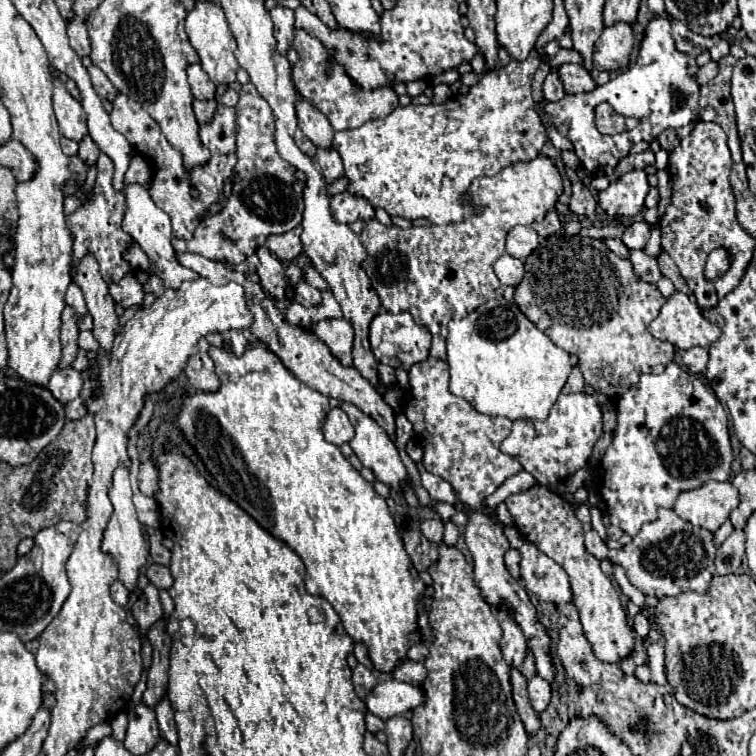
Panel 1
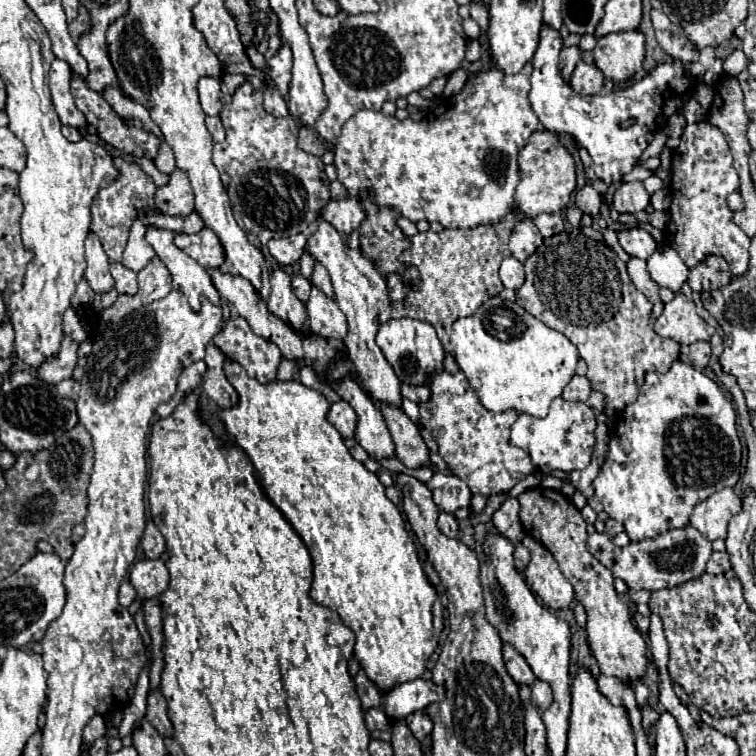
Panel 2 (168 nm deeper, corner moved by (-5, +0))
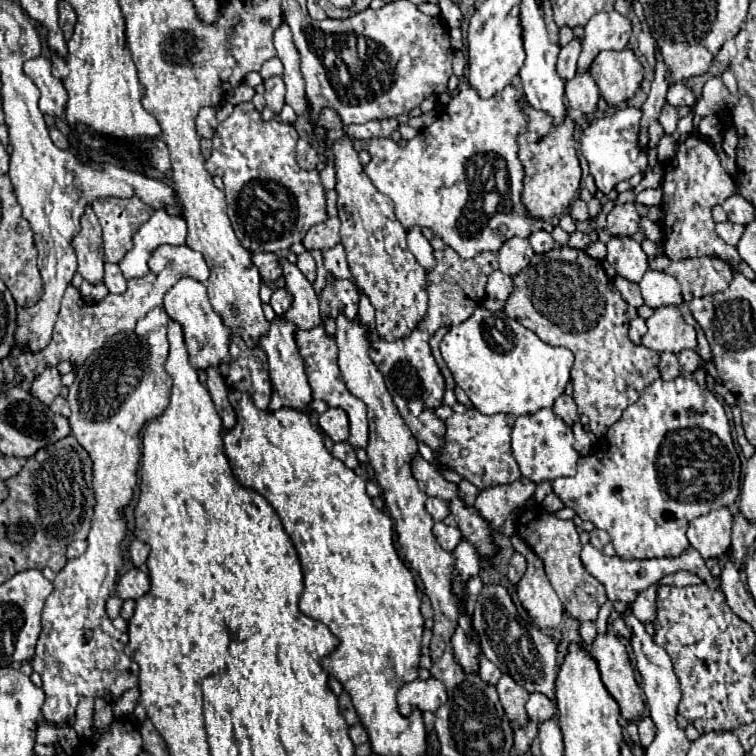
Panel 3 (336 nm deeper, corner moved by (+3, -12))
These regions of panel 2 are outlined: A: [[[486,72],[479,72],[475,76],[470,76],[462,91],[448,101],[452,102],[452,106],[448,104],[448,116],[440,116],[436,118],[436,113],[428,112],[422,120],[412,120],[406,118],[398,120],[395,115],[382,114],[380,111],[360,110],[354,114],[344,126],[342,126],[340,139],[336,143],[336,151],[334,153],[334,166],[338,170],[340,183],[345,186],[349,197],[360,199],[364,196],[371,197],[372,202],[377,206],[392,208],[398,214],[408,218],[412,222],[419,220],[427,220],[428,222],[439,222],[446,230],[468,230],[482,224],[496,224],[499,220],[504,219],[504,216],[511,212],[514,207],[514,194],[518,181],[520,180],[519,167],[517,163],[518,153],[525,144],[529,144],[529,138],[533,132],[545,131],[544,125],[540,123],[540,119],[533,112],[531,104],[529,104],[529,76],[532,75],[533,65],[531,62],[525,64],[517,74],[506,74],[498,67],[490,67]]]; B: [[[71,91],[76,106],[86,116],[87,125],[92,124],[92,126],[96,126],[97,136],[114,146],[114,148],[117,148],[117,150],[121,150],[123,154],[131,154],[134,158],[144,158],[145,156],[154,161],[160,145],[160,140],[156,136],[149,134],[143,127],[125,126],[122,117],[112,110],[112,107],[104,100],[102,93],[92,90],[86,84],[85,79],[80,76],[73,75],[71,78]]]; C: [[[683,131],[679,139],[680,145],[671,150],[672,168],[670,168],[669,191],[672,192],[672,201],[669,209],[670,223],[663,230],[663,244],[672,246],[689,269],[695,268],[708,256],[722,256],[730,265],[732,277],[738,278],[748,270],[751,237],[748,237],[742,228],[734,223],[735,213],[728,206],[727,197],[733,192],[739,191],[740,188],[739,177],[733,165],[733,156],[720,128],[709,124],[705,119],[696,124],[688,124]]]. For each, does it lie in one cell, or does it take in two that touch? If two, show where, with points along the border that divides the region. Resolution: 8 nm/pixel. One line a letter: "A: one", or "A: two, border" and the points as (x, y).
A: one
B: one
C: one

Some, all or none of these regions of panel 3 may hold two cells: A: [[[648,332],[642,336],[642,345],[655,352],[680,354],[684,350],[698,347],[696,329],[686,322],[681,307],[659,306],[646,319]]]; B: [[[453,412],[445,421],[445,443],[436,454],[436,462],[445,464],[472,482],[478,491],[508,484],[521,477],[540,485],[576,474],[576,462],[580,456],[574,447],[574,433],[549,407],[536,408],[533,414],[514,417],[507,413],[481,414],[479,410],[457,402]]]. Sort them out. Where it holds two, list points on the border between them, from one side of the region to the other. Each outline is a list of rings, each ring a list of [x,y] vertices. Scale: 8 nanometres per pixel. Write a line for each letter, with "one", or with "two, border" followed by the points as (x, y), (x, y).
A: one
B: two, border (516, 417), (512, 424), (510, 444), (513, 458), (522, 476)

